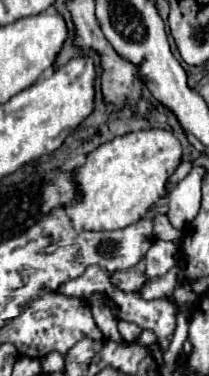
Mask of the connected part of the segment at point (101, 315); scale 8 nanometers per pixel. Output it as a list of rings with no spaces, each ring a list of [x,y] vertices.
[[[94,298],[94,300],[90,302],[90,306],[92,306],[92,316],[96,318],[96,324],[98,324],[98,328],[102,330],[104,338],[112,338],[114,342],[126,342],[126,340],[120,336],[120,332],[118,332],[118,328],[116,328],[116,318],[112,318],[112,312],[108,310],[108,306],[104,306],[98,298]]]

